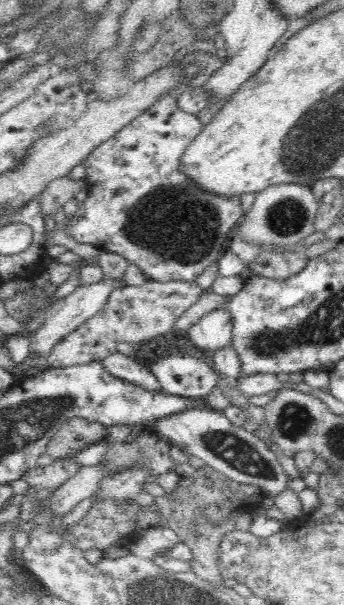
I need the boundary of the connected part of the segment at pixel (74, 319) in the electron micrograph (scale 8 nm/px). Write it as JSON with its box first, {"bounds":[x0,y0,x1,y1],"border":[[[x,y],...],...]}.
{"bounds":[28,276,126,358],"border":[[[124,276],[118,277],[118,279],[104,278],[100,279],[98,283],[80,286],[68,295],[68,297],[54,301],[54,303],[42,313],[45,315],[42,325],[36,331],[28,334],[31,353],[35,353],[38,357],[47,358],[58,342],[75,329],[78,329],[78,326],[82,325],[88,318],[94,317],[94,314],[97,314],[104,307],[110,293],[112,293],[114,289],[121,288],[122,286],[126,286]]]}

